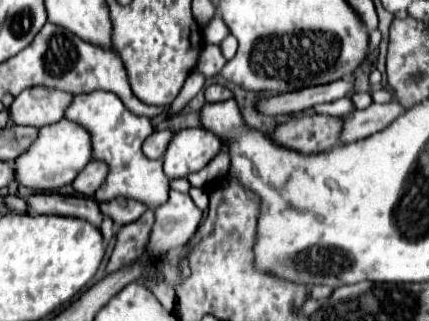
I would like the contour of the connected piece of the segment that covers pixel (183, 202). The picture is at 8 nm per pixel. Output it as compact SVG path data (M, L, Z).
M171 190L169 200L155 208L155 226L149 240L149 252L163 256L169 250L187 244L201 218L203 212L193 204L189 194Z

